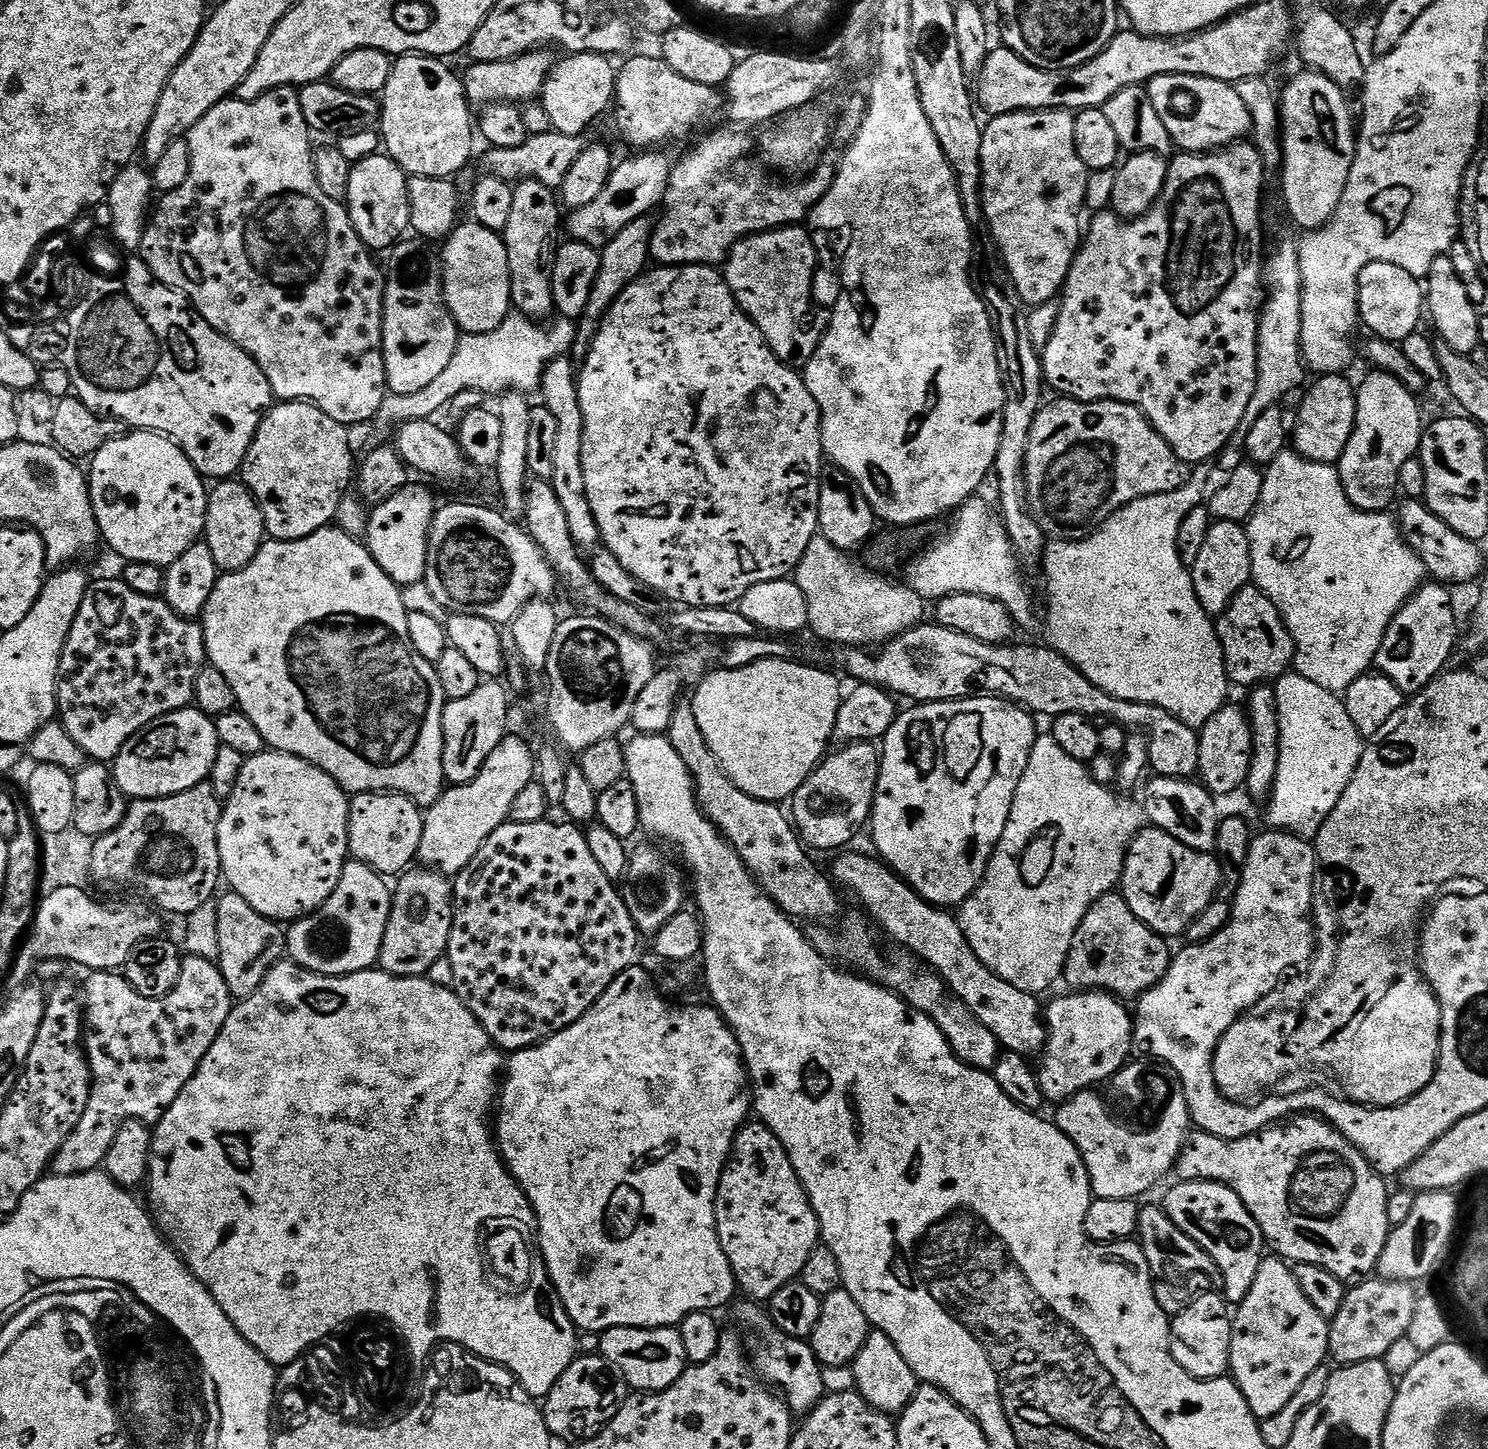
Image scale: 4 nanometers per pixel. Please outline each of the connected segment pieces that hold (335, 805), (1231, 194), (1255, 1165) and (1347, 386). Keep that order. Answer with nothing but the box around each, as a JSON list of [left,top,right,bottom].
[[218,750,350,922],[1042,142,1266,466],[1174,1114,1390,1282],[1291,376,1356,464]]

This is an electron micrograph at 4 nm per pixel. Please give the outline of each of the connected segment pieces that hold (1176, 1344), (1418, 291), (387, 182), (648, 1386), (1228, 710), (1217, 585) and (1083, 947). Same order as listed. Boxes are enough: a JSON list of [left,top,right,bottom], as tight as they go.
[[1170,1291,1234,1380],[1356,262,1426,342],[346,154,409,250],[599,1327,688,1394],[1198,703,1250,798],[1190,520,1252,618],[1062,894,1174,998]]

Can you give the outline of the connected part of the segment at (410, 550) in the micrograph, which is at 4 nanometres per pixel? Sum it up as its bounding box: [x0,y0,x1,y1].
[366,482,438,586]

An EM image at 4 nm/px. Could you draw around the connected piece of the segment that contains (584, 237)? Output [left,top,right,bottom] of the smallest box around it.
[566,150,674,250]

